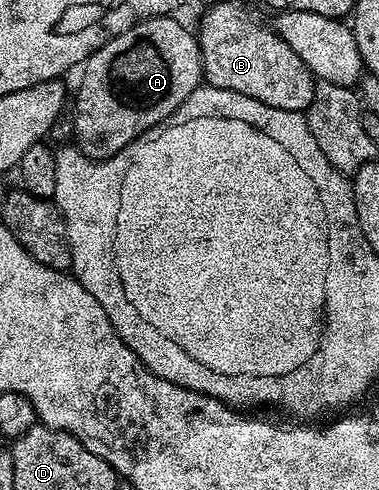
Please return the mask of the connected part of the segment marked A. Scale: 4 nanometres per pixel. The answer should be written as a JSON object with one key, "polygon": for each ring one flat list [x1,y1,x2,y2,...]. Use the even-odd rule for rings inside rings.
{"polygon":[[176,16,148,17,135,27,112,37,105,45,100,45,80,70,81,82,77,85,77,98,72,98,73,133,77,136,76,148,91,161,106,161,123,147,127,147,139,135,167,119,183,102,195,92,203,81,201,67,201,47,193,37,177,22]]}

